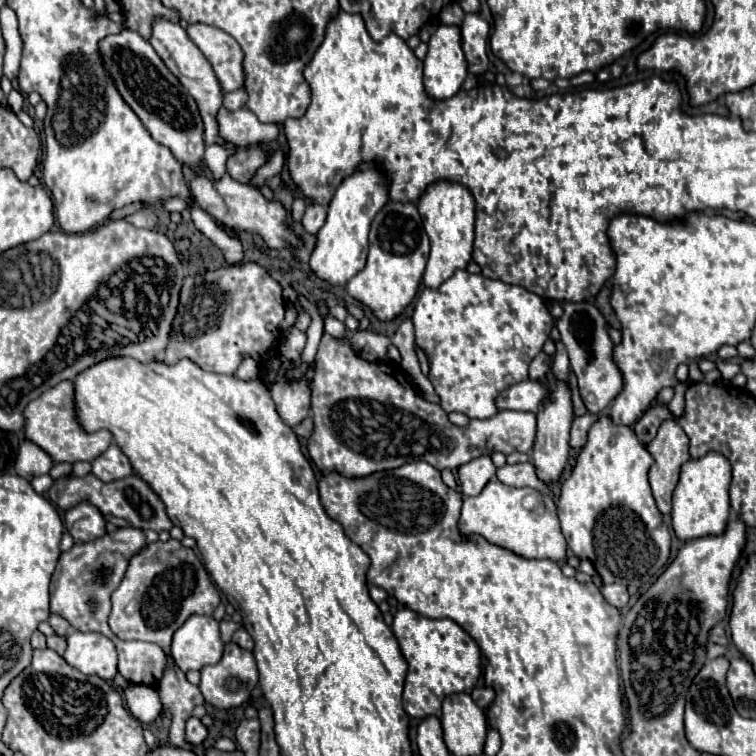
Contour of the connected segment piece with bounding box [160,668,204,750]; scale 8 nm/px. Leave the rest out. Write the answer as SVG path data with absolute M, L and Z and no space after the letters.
M168 668L162 682L160 682L160 700L166 710L172 714L172 728L170 728L170 744L184 748L184 750L196 750L186 740L184 724L192 716L194 706L204 704L204 696L200 694L198 686L190 684L182 670Z

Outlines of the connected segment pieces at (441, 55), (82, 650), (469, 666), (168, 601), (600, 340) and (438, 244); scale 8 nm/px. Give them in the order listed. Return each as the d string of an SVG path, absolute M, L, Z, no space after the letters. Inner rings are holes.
M440 24L430 36L424 60L426 92L436 100L450 98L460 90L466 72L466 58L460 50L460 28Z
M76 630L76 632L70 632L66 640L68 640L68 648L64 652L64 660L70 666L80 670L82 674L88 674L88 676L96 674L104 680L112 680L116 676L116 672L118 672L118 654L116 654L116 648L114 648L110 638L106 638L100 632L78 632Z
M404 608L394 616L392 630L408 662L408 678L402 694L402 706L408 716L440 718L442 700L448 694L460 694L460 690L472 692L480 676L480 648L456 622L448 618L426 618Z
M176 540L146 544L128 564L120 586L112 594L110 628L120 640L154 642L170 654L172 634L192 616L212 616L220 604L220 594L212 584L206 568L190 548L182 548ZM158 550L168 554L166 562L158 560ZM132 604L132 612L130 610Z
M568 302L564 304L564 314L558 318L556 328L560 330L562 342L566 346L572 372L578 378L580 396L590 414L602 414L616 394L622 390L622 374L612 362L612 340L606 334L606 320L592 302Z
M434 182L418 200L418 210L424 220L424 230L430 238L430 258L424 272L424 286L436 288L446 282L456 270L466 270L472 260L474 244L474 198L472 194L454 182Z

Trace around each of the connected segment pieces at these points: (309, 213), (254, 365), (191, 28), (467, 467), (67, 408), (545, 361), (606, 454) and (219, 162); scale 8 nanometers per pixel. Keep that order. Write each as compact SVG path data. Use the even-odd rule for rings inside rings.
M308 204L304 218L302 218L302 228L308 234L316 234L320 230L320 226L324 226L324 218L326 218L326 210L320 204Z
M244 354L242 364L240 364L240 366L238 366L238 370L236 370L236 376L238 376L238 378L242 378L242 380L250 380L250 378L256 378L258 374L260 374L258 362L256 362L254 358L248 358L248 356Z
M188 24L186 34L212 64L222 92L242 88L242 48L230 34L208 24Z
M480 456L458 468L458 482L464 496L476 496L496 476L496 466L490 456Z
M60 382L54 388L46 390L40 398L32 400L24 408L24 434L26 440L34 442L40 446L54 462L92 462L96 456L100 456L110 444L112 436L108 430L98 430L94 434L86 434L78 422L76 422L76 412L74 412L74 386L72 382Z
M540 352L532 362L530 362L530 370L528 370L528 378L530 380L542 380L548 370L550 370L550 364L552 364L552 358L544 352Z
M598 416L588 432L588 442L580 450L570 476L562 482L558 498L558 518L568 548L580 558L590 560L604 584L620 582L624 586L650 586L664 570L670 556L670 532L654 502L648 482L648 470L654 458L636 438L630 426L616 426L608 416Z
M226 142L206 146L204 160L206 160L210 172L214 174L214 178L222 178L226 174L226 162L232 156L232 150L236 150L236 148L232 144L226 144Z

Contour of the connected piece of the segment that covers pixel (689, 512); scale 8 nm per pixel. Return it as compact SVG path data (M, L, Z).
M708 452L706 456L698 460L688 460L682 466L680 482L672 498L672 526L678 540L688 542L704 536L724 534L730 520L730 500L728 500L730 478L732 478L730 462L718 452Z

